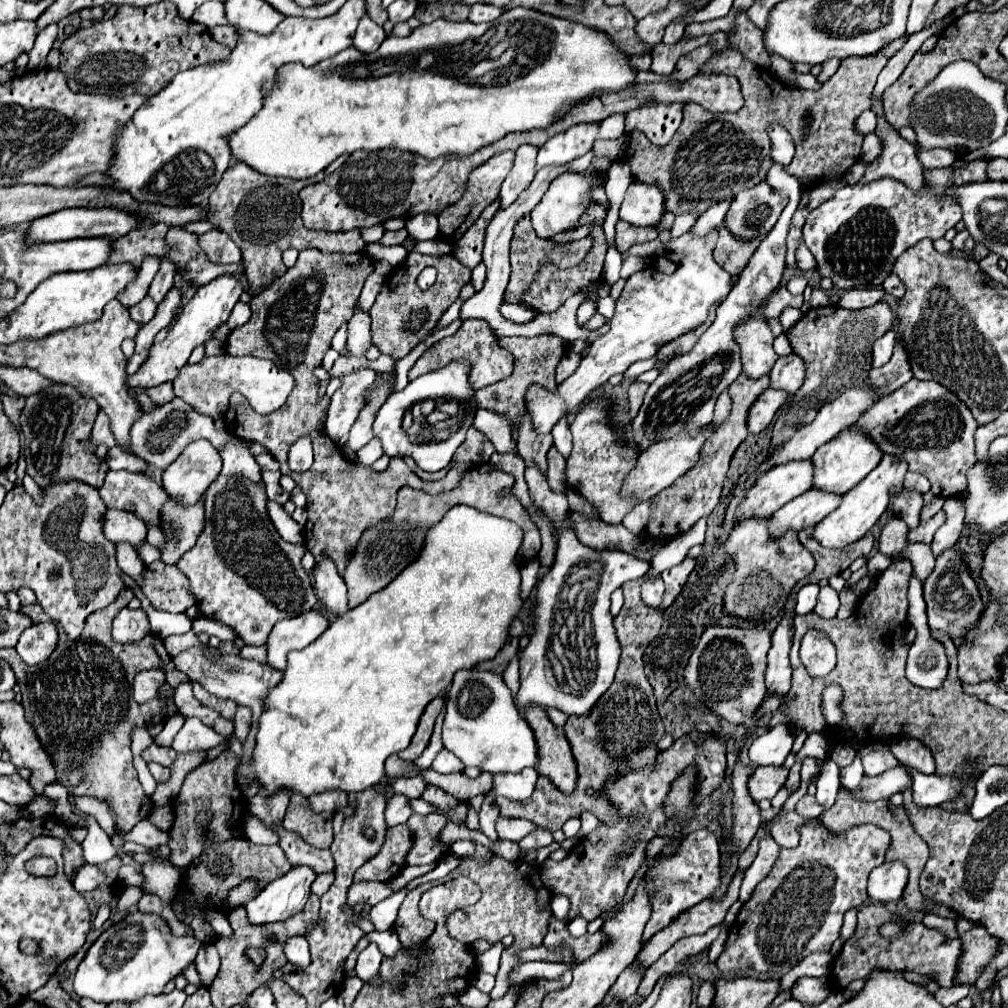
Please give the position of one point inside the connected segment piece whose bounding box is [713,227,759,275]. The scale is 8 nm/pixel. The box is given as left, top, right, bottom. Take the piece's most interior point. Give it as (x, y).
(731, 253)

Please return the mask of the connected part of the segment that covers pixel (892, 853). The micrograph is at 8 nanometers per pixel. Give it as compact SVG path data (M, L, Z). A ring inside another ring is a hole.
M845 787L839 789L839 795L837 795L837 801L835 801L835 809L829 809L825 815L821 815L821 823L833 831L833 833L847 833L851 827L857 827L861 823L873 823L881 829L885 829L889 835L891 835L891 845L887 849L887 855L885 859L887 861L893 861L893 859L899 859L903 861L907 867L909 867L909 883L905 887L905 893L903 893L903 901L907 903L909 909L917 909L921 911L921 903L923 903L923 895L919 891L919 875L925 867L925 863L929 861L929 849L927 849L927 843L915 833L915 829L911 827L907 815L905 815L905 809L903 806L896 806L891 801L877 801L877 803L867 803L867 801L859 801L855 799L853 795L849 795L849 791Z

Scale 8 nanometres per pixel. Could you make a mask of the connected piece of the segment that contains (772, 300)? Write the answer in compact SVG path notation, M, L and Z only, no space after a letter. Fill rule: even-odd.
M781 285L781 287L769 297L767 305L763 307L763 315L765 315L765 317L779 317L785 307L789 307L789 305L791 305L791 307L801 307L801 303L803 303L803 295L793 297L793 295L787 291L787 287Z

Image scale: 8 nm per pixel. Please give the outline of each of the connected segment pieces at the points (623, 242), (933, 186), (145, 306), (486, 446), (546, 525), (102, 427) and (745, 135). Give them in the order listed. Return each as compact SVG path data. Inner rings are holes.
M617 221L617 249L620 253L629 250L633 243L647 243L653 239L657 239L655 227L637 227L625 221Z
M957 155L955 163L951 167L941 169L923 169L923 187L919 191L909 189L901 181L893 177L881 177L865 185L853 185L853 187L841 187L833 199L819 205L815 211L809 213L805 227L803 227L803 241L809 247L809 251L817 259L817 271L823 277L829 277L835 287L839 289L853 289L859 285L867 285L873 281L879 273L885 269L891 269L895 259L909 247L913 247L921 239L939 239L947 233L947 229L955 227L957 221L961 221L961 209L955 197L951 195L951 189L957 189L967 183L987 181L987 159L975 159L966 161Z
M145 295L143 301L139 301L137 305L131 307L131 317L133 317L137 323L147 323L147 321L151 321L151 317L155 315L155 309L157 309L155 301L151 301L151 297Z
M471 427L467 431L467 437L463 441L463 445L455 451L453 457L453 465L461 463L461 461L471 461L471 463L487 463L489 457L495 453L495 447L491 441L487 441L487 437L483 437L479 433L479 429Z
M531 515L531 519L541 529L541 539L543 539L543 549L539 551L539 561L541 561L541 565L549 567L553 563L551 559L555 557L555 541L553 541L553 533L551 533L551 523L549 523L547 517L541 519L541 517Z
M103 411L97 415L97 421L93 425L93 431L91 431L89 439L91 439L93 445L101 445L103 443L108 448L115 446L115 437L113 437L113 433L109 429L109 421L107 421L107 415Z
M905 33L903 37L899 37L899 41L885 45L879 55L843 59L839 71L831 79L827 79L817 93L783 85L779 79L769 75L769 71L753 67L749 61L745 61L739 51L727 49L713 59L733 59L731 73L743 87L745 107L737 113L713 115L697 103L687 103L683 123L665 147L653 145L643 133L631 133L625 163L629 163L631 173L637 181L651 185L655 183L661 189L667 211L675 215L701 215L711 205L723 201L723 197L731 197L765 181L767 171L775 165L771 157L767 123L779 123L785 125L795 143L795 157L783 169L789 175L797 177L803 189L843 177L849 171L851 163L857 163L857 159L861 157L863 135L857 133L855 119L871 107L871 91L875 87L879 71L887 63L887 57L893 57L895 51L903 49L907 39L909 35Z

